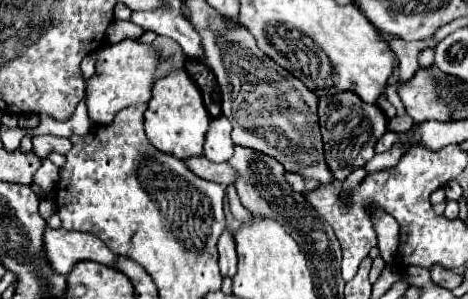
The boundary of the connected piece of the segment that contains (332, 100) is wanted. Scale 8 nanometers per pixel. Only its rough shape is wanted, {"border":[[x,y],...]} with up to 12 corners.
{"border":[[355,93],[319,99],[333,179],[369,163],[387,129]]}

